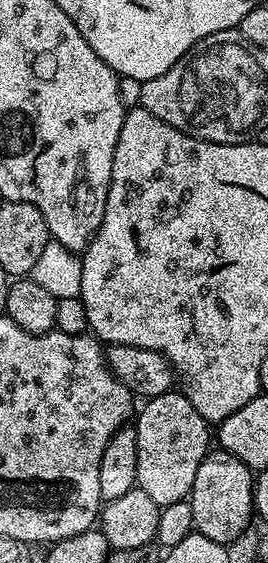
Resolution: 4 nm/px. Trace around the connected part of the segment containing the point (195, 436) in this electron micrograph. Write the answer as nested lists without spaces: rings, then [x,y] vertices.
[[[180,390],[149,396],[143,404],[144,409],[141,412],[139,409],[134,416],[138,438],[136,487],[146,490],[146,494],[150,494],[150,498],[154,498],[154,502],[161,506],[188,500],[192,495],[194,474],[198,474],[202,458],[210,451],[209,421],[204,420],[194,406],[190,406]]]

